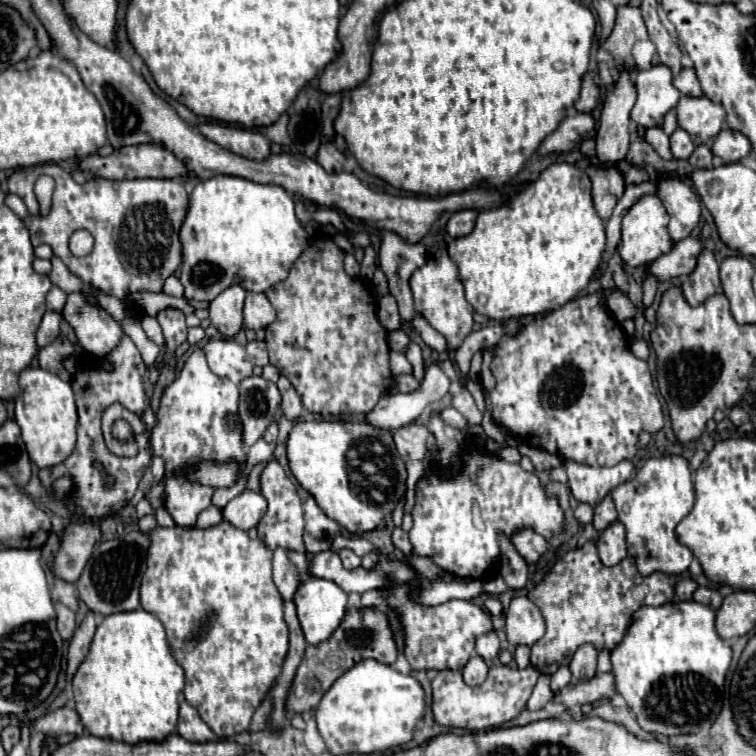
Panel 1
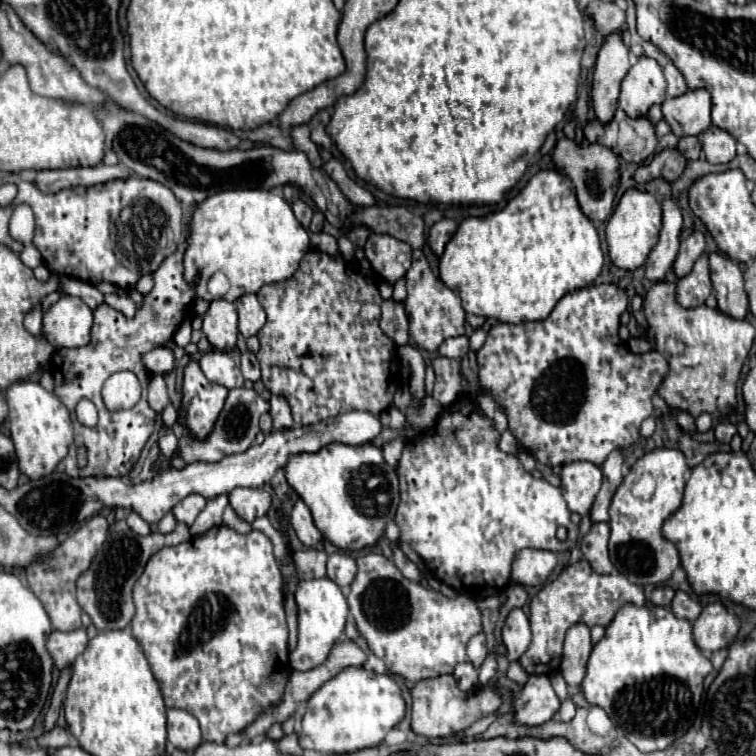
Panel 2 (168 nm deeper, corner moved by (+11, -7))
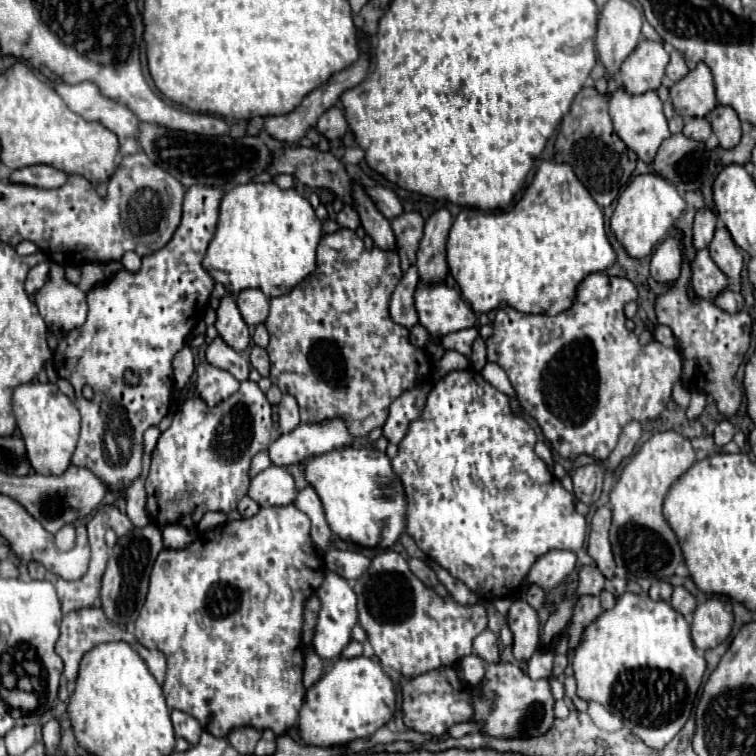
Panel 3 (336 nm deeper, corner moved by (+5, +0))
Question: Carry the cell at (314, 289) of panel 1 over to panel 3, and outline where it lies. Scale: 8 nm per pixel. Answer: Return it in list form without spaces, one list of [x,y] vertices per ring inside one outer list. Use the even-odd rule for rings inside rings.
[[[341,228],[339,232],[335,232],[335,234],[325,234],[325,236],[321,238],[321,242],[319,242],[319,246],[317,246],[317,268],[315,268],[303,282],[299,282],[293,290],[289,290],[287,294],[281,294],[281,296],[271,298],[271,312],[269,312],[267,320],[265,320],[265,326],[267,326],[269,336],[271,336],[271,342],[269,342],[269,346],[267,346],[267,354],[269,354],[269,360],[271,360],[271,374],[269,374],[269,378],[271,378],[271,382],[273,382],[283,394],[295,396],[295,400],[299,402],[301,422],[303,422],[303,424],[321,422],[321,420],[325,420],[325,418],[341,416],[341,418],[347,422],[347,428],[349,428],[349,432],[351,432],[355,438],[367,436],[373,428],[385,424],[391,402],[393,402],[397,396],[401,396],[405,390],[415,388],[419,374],[425,376],[425,374],[429,372],[431,362],[427,362],[425,352],[421,352],[419,348],[415,348],[413,344],[409,344],[409,330],[403,328],[403,326],[397,326],[395,322],[391,322],[389,312],[387,312],[389,296],[391,296],[391,292],[395,290],[399,278],[401,278],[401,268],[399,268],[399,256],[397,256],[397,252],[385,252],[385,250],[379,250],[379,248],[373,248],[373,250],[369,252],[369,250],[365,250],[363,240],[361,240],[353,230]]]

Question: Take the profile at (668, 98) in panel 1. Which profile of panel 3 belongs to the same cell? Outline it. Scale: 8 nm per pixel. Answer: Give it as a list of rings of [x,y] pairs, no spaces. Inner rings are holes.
[[[643,40],[621,66],[621,80],[625,92],[631,96],[639,96],[647,90],[657,90],[663,82],[667,64],[669,54],[665,52],[663,44]]]

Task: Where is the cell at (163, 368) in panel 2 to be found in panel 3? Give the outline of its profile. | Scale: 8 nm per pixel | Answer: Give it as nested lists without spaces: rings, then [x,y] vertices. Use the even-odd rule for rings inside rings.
[[[183,346],[183,350],[179,350],[179,354],[175,354],[173,358],[173,376],[175,376],[175,388],[183,390],[193,374],[195,366],[193,366],[193,352],[189,346]]]

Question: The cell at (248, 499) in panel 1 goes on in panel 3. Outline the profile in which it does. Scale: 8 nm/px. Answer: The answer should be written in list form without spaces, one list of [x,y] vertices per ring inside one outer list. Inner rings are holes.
[[[269,466],[249,484],[249,498],[263,506],[287,506],[295,500],[295,484],[291,474],[281,466]]]

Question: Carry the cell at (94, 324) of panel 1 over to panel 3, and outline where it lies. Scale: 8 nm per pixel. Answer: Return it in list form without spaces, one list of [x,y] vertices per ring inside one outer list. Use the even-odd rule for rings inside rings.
[[[51,264],[49,282],[37,292],[35,304],[49,329],[47,341],[51,350],[59,344],[61,336],[67,336],[87,320],[85,294],[65,280],[63,266],[59,264]]]

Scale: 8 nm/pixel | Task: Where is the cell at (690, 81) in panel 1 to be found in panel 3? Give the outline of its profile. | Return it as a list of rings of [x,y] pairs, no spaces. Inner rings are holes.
[[[669,50],[669,54],[671,54],[671,60],[669,60],[669,64],[667,64],[665,76],[667,76],[669,82],[679,82],[679,78],[685,78],[685,76],[687,76],[689,68],[687,68],[683,56],[681,56],[677,50]]]

